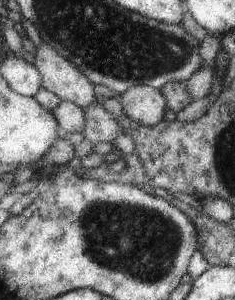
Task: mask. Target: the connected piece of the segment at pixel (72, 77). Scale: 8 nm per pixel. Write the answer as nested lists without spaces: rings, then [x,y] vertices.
[[[43,41],[36,47],[33,63],[42,73],[43,88],[86,109],[98,103],[96,85],[59,51]]]

